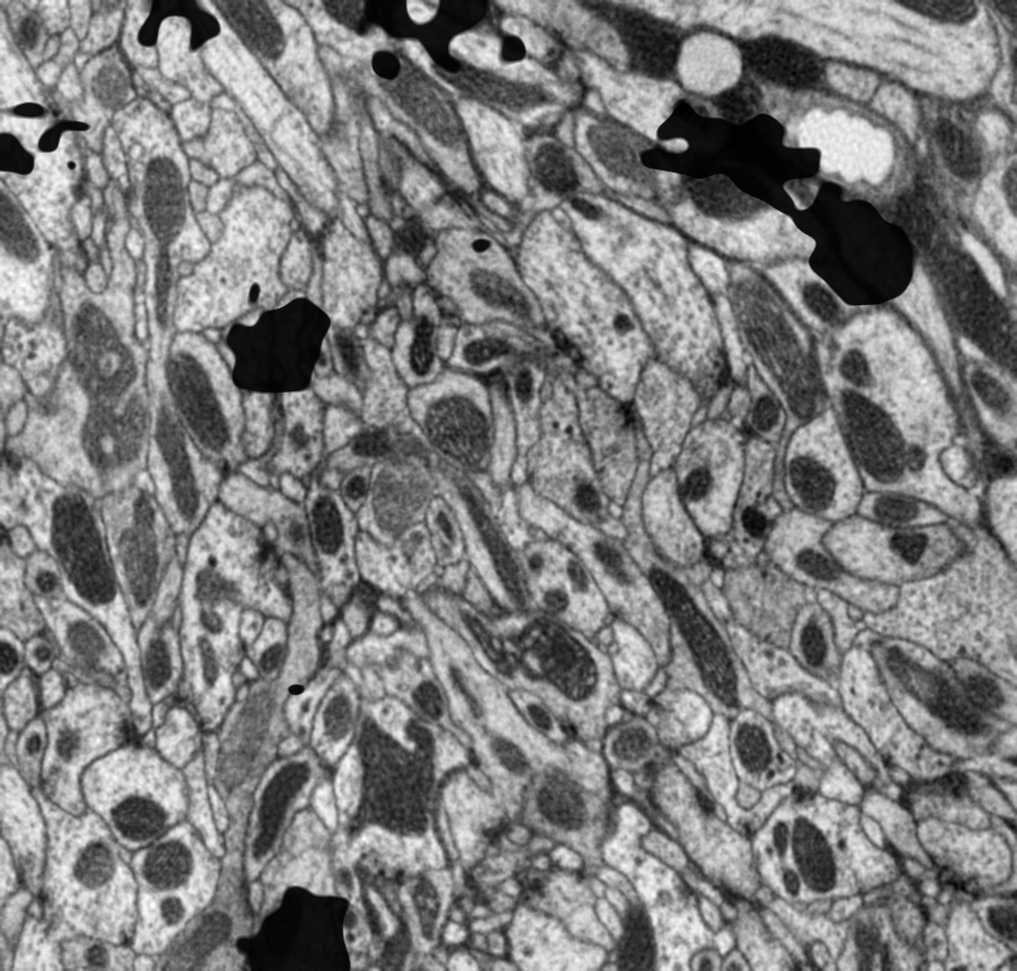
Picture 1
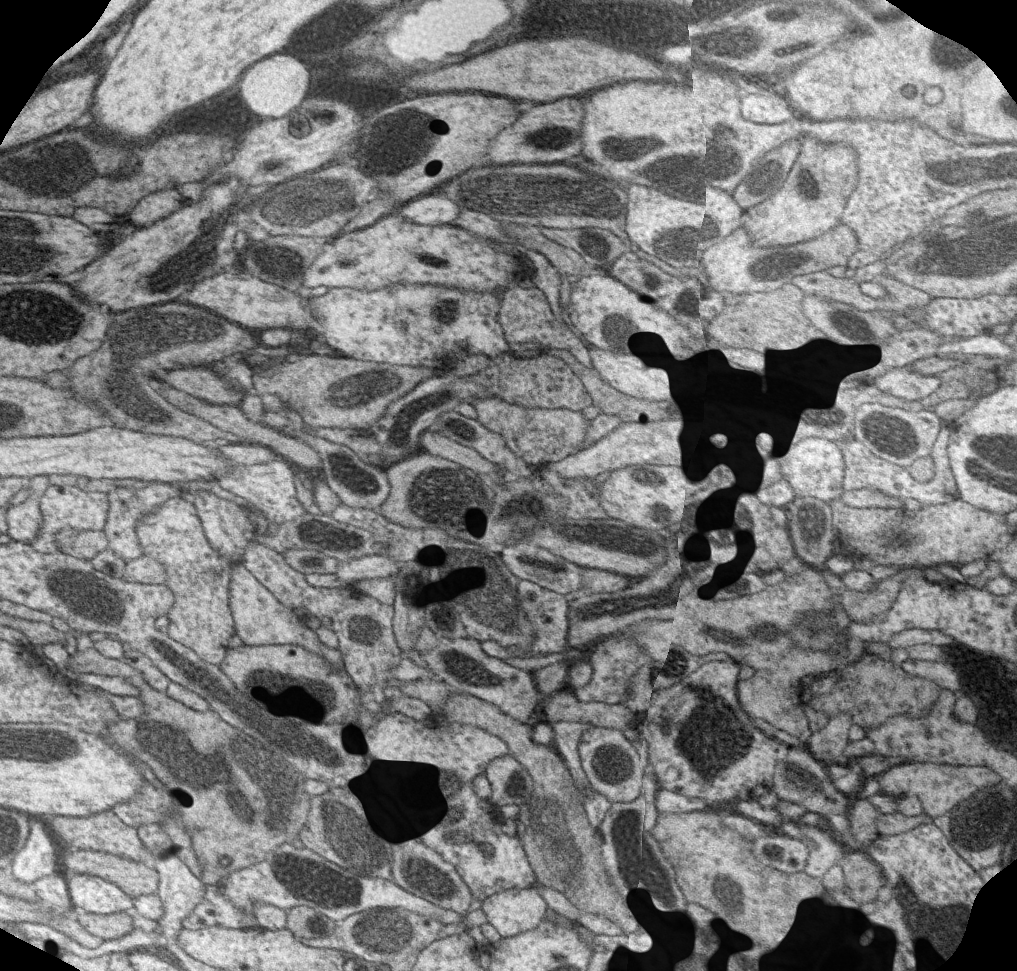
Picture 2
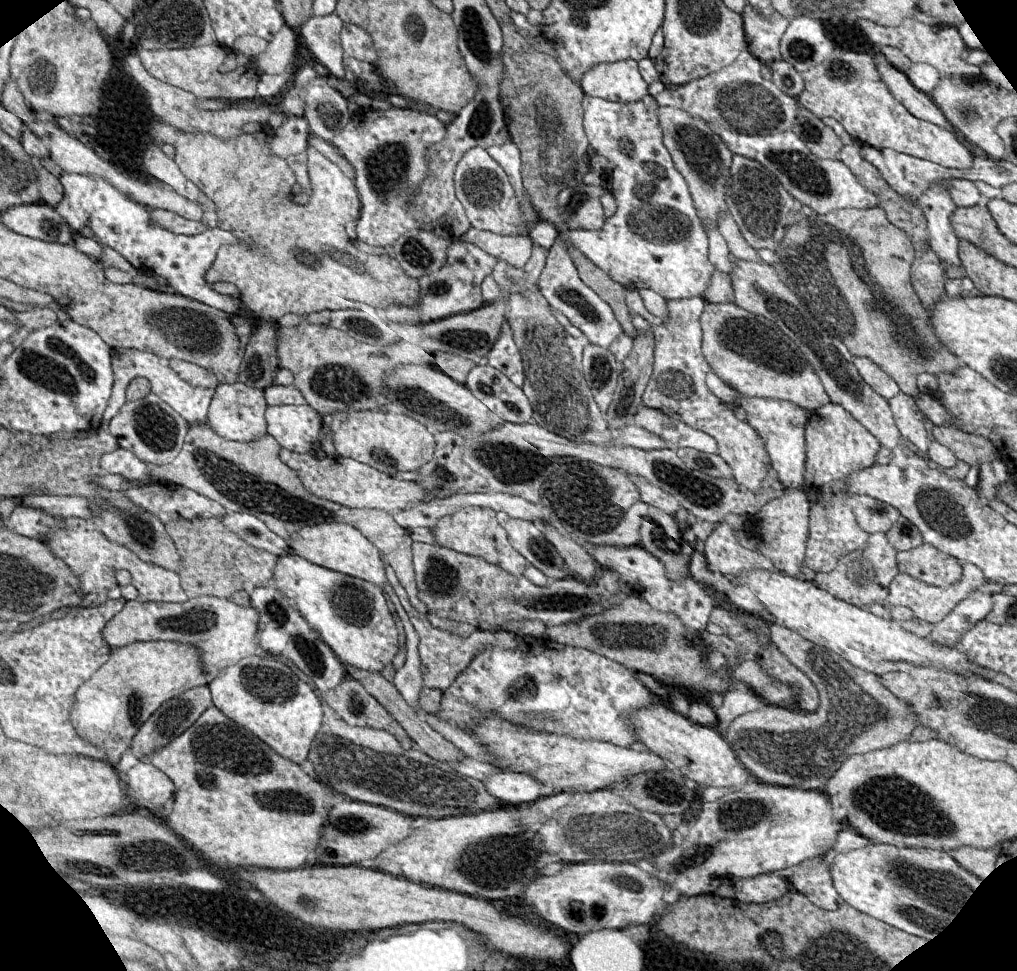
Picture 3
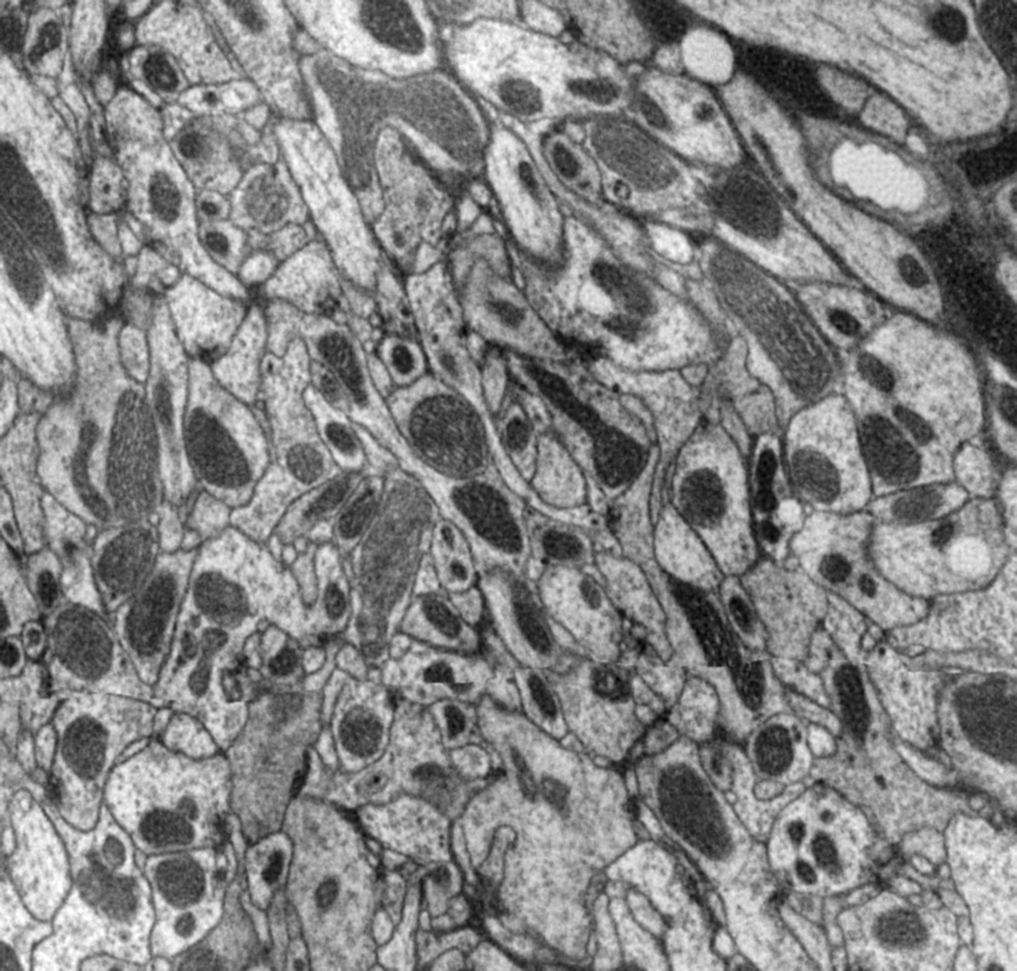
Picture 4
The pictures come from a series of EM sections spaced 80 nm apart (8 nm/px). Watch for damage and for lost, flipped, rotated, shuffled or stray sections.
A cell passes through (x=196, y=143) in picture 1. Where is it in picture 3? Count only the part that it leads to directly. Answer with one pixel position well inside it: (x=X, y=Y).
(x=931, y=604)

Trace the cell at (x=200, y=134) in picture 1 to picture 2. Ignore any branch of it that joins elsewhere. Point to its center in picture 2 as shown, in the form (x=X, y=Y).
(x=24, y=518)

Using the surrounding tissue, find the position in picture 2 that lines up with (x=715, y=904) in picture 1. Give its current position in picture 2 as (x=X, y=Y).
(x=981, y=573)

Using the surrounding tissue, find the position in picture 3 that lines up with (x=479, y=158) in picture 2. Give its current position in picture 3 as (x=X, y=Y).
(x=440, y=822)

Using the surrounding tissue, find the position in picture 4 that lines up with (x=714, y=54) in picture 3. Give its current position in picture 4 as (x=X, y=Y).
(x=94, y=703)

